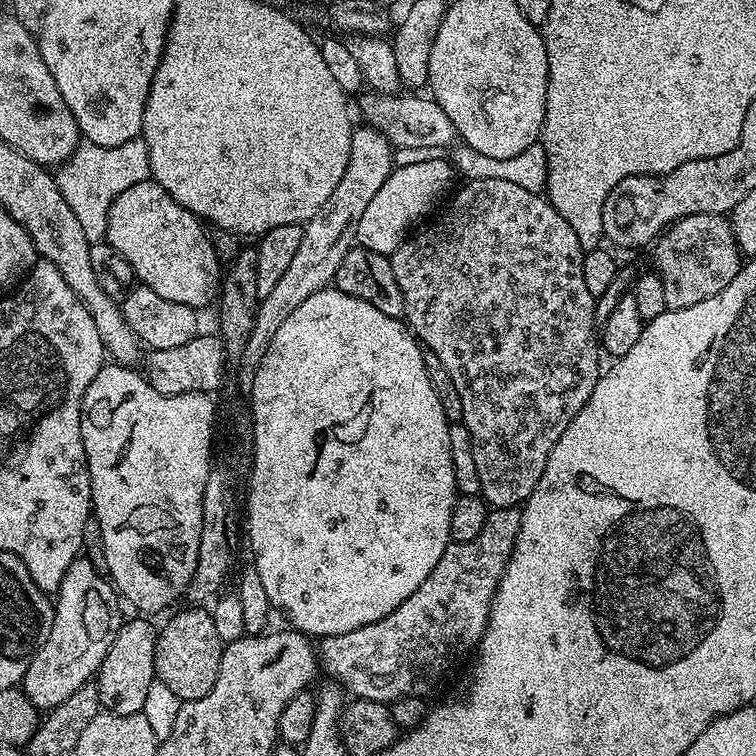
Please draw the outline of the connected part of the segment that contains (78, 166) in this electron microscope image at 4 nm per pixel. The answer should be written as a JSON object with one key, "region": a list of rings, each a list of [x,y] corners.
{"region":[[[142,136],[116,147],[98,146],[85,141],[76,148],[71,158],[65,160],[57,169],[55,177],[63,198],[82,225],[86,240],[91,245],[98,244],[106,238],[106,222],[114,198],[130,186],[151,177],[149,148]]]}

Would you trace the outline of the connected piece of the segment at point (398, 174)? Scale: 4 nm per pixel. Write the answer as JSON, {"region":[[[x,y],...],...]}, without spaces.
{"region":[[[439,158],[413,162],[410,166],[401,168],[393,167],[386,182],[382,182],[382,190],[378,190],[374,198],[370,198],[362,219],[358,221],[356,244],[366,250],[374,250],[378,254],[391,257],[392,252],[398,250],[401,242],[408,239],[413,229],[421,223],[419,220],[423,216],[431,217],[437,211],[436,203],[449,195],[448,187],[451,184],[452,168]]]}

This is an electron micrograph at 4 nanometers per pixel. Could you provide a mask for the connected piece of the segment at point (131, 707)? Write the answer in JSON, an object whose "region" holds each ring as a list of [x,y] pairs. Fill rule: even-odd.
{"region":[[[136,618],[140,620],[125,619],[120,625],[118,634],[106,650],[106,658],[102,658],[102,666],[96,671],[94,683],[100,695],[100,707],[105,712],[114,714],[138,714],[144,711],[146,693],[150,690],[152,681],[156,679],[156,667],[154,666],[154,654],[156,653],[157,625],[152,625],[148,618]]]}

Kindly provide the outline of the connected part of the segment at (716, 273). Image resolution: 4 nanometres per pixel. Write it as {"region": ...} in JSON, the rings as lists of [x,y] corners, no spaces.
{"region":[[[690,214],[664,229],[655,241],[655,248],[654,271],[662,278],[662,286],[666,286],[666,302],[672,310],[695,306],[697,302],[706,302],[706,298],[714,298],[718,290],[726,290],[726,286],[734,282],[742,267],[742,253],[734,238],[731,219],[724,214]]]}

